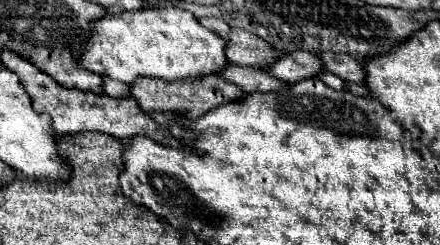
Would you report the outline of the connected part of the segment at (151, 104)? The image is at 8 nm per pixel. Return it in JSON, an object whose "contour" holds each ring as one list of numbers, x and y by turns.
{"contour":[[207,75,207,79,185,79,183,83,163,83,161,79,139,79,139,83,131,83,129,93,139,103,139,107,145,109,145,113,147,111,171,111,171,113,181,113,189,119,197,119,221,103,243,97,243,91,239,87,223,81,217,75]]}

